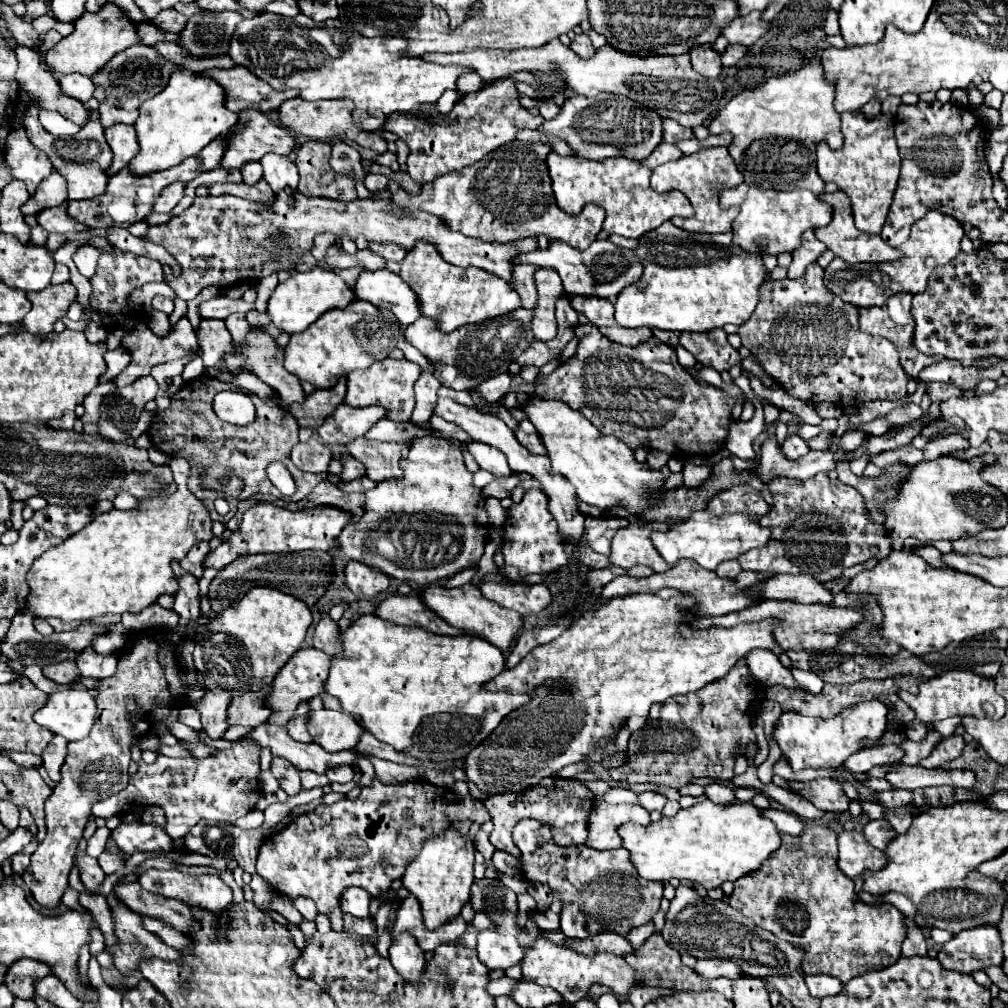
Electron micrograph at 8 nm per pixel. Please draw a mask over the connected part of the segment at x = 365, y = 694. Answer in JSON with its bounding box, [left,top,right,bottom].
[324,615,530,761]

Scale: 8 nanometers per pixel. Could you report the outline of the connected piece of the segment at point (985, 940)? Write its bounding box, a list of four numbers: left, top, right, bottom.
[938,925,1004,973]

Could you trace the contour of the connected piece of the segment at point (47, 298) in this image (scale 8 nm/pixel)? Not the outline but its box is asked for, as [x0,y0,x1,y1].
[22,281,76,335]

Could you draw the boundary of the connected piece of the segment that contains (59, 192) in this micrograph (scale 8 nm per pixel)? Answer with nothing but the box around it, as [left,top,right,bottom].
[22,171,66,215]

